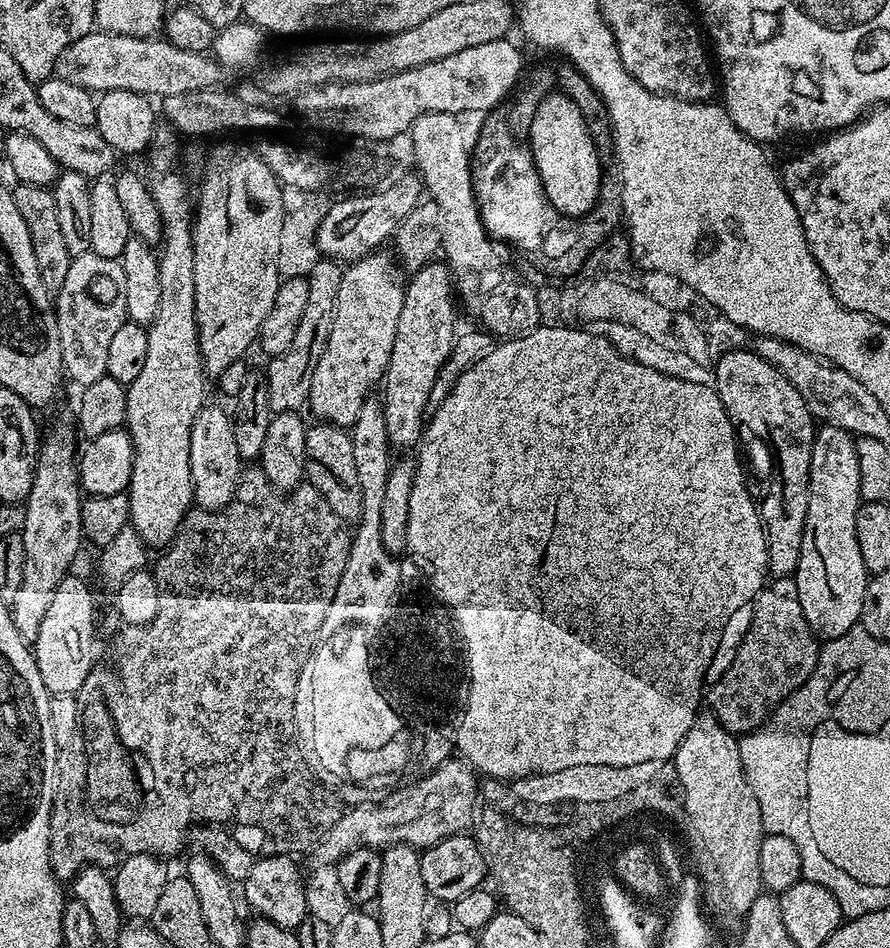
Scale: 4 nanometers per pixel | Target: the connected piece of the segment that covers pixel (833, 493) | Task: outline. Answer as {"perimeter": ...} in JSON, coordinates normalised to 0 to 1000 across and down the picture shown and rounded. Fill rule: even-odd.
{"perimeter":[[[926,447],[916,453],[912,461],[912,482],[908,501],[908,533],[901,563],[901,584],[892,604],[892,628],[901,639],[901,648],[913,671],[922,676],[936,675],[963,661],[969,648],[969,631],[973,627],[978,605],[969,593],[969,580],[964,580],[962,543],[967,534],[964,479],[958,457],[936,447]]]}

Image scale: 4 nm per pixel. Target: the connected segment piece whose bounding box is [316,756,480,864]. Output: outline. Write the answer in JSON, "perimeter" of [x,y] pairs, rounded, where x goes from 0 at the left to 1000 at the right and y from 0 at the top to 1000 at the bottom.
{"perimeter":[[[510,797],[504,799],[502,802],[499,802],[492,809],[490,809],[485,814],[480,815],[479,818],[473,819],[474,821],[470,822],[467,825],[463,826],[461,830],[454,829],[452,831],[445,832],[440,838],[436,839],[431,844],[426,847],[420,844],[413,844],[400,849],[396,854],[391,853],[383,860],[382,865],[378,868],[364,885],[360,888],[356,893],[356,901],[358,900],[364,906],[365,910],[373,911],[378,908],[381,908],[389,900],[396,899],[398,896],[415,893],[419,897],[429,897],[436,892],[443,890],[458,890],[466,893],[469,897],[478,897],[484,892],[494,889],[497,885],[512,880],[522,879],[527,877],[535,867],[538,854],[539,854],[539,828],[537,829],[537,823],[535,821],[536,815],[534,811],[530,810],[528,806],[522,801],[516,800],[512,802]]]}

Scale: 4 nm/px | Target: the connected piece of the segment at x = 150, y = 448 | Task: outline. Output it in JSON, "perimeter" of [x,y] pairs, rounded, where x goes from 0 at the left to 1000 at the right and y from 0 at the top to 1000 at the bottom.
{"perimeter":[[[181,138],[174,145],[169,164],[165,166],[166,173],[171,176],[169,201],[180,227],[182,242],[182,256],[178,262],[180,276],[178,297],[182,302],[182,314],[178,314],[178,331],[173,331],[171,341],[165,343],[164,382],[155,399],[151,399],[151,403],[143,406],[144,427],[142,428],[144,438],[142,454],[148,459],[151,470],[151,496],[146,500],[143,518],[146,530],[146,553],[155,559],[163,575],[172,579],[175,577],[175,580],[192,574],[202,559],[208,542],[217,535],[213,458],[226,430],[231,426],[229,422],[231,393],[222,365],[222,344],[218,327],[218,255],[216,254],[218,211],[217,208],[216,211],[211,208],[211,194],[207,191],[206,184],[198,178],[198,168],[202,165],[201,158],[198,157],[199,145],[192,138],[183,139]]]}

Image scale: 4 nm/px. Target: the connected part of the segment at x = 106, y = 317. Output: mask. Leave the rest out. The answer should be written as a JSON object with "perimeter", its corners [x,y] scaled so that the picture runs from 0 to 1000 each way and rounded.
{"perimeter":[[[103,265],[84,271],[74,288],[74,297],[62,309],[61,324],[73,398],[85,407],[110,403],[110,399],[121,395],[119,368],[128,351],[144,338],[142,289],[137,289],[135,275],[110,272]]]}

